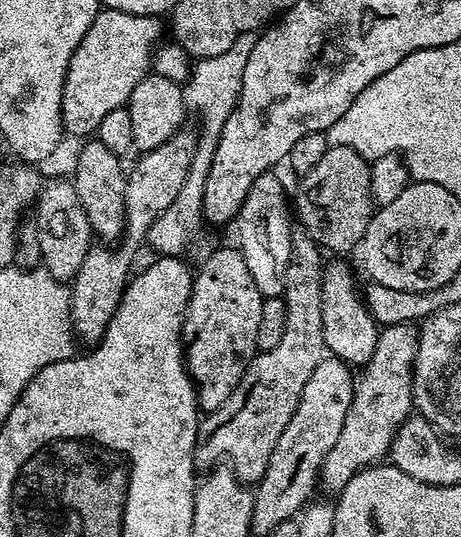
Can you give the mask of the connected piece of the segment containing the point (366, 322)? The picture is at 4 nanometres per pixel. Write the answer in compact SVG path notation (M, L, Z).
M332 260L325 265L322 276L322 332L324 349L333 358L341 358L348 366L363 368L374 356L381 327L368 311L361 287L356 287L356 274L344 260Z

